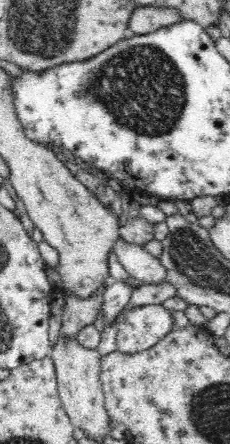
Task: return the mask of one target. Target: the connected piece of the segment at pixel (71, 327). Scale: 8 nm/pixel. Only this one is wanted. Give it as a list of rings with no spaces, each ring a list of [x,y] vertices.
[[[109,274],[105,282],[87,299],[80,300],[66,295],[66,309],[64,309],[61,329],[61,337],[64,340],[76,340],[78,332],[91,325],[97,315],[101,314],[102,295],[112,282],[114,279]]]

